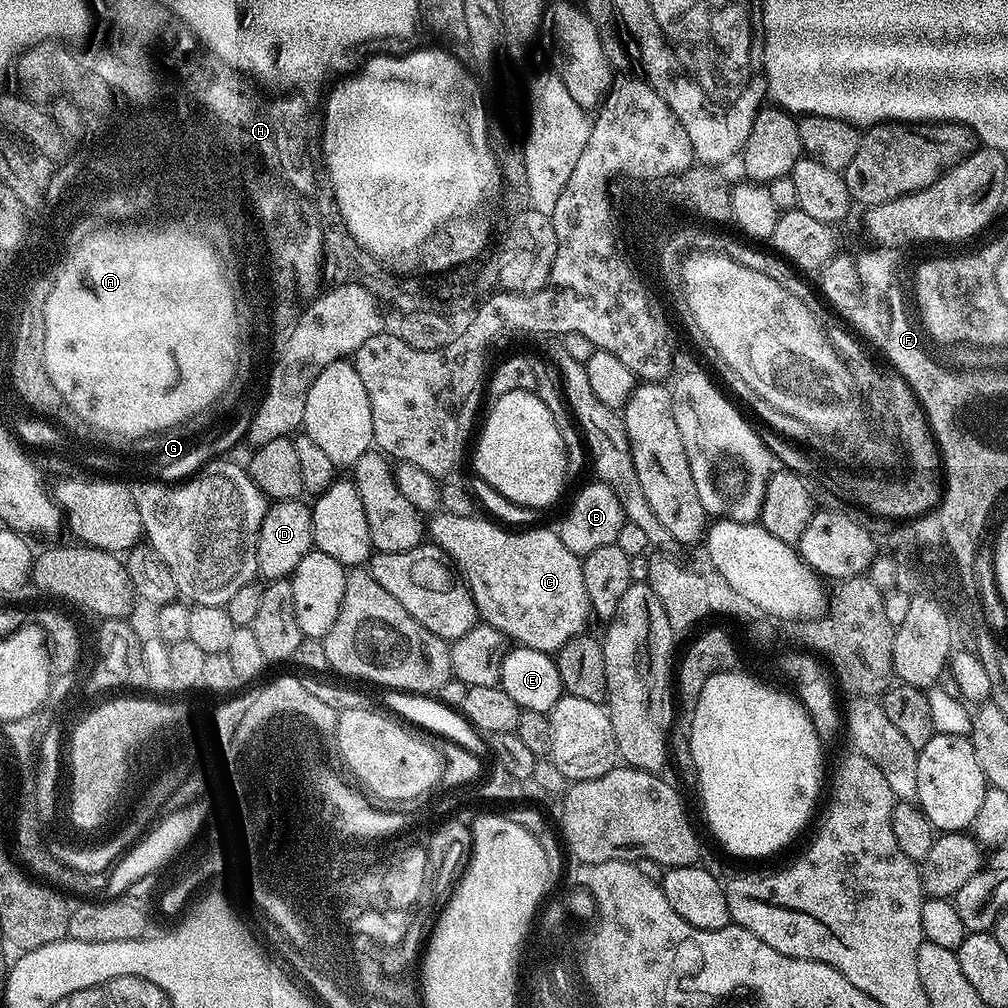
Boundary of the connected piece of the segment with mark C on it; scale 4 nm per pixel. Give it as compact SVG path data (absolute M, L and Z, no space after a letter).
M445 511L433 515L430 520L431 543L438 545L458 569L474 598L476 611L483 623L494 626L517 645L549 654L559 652L567 640L585 631L584 623L590 620L581 557L573 554L562 542L559 531L552 529L551 532L548 528L537 526L527 530L509 530L491 519L479 520L478 516L459 516Z

